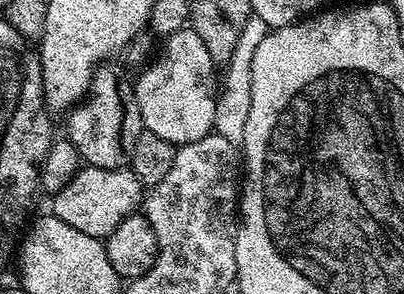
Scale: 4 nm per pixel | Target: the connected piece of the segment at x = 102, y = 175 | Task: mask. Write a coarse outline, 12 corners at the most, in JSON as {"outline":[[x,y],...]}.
{"outline":[[92,165],[54,194],[54,220],[105,239],[140,208],[130,168]]}

